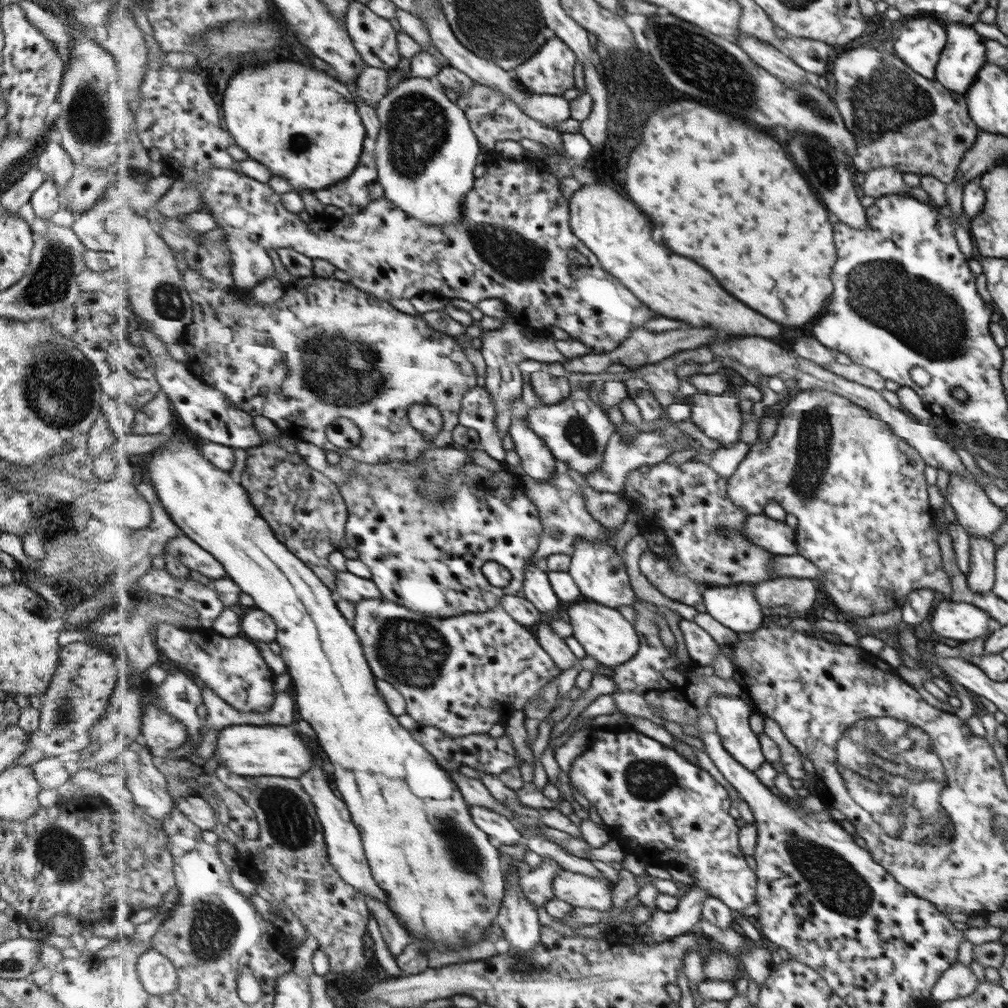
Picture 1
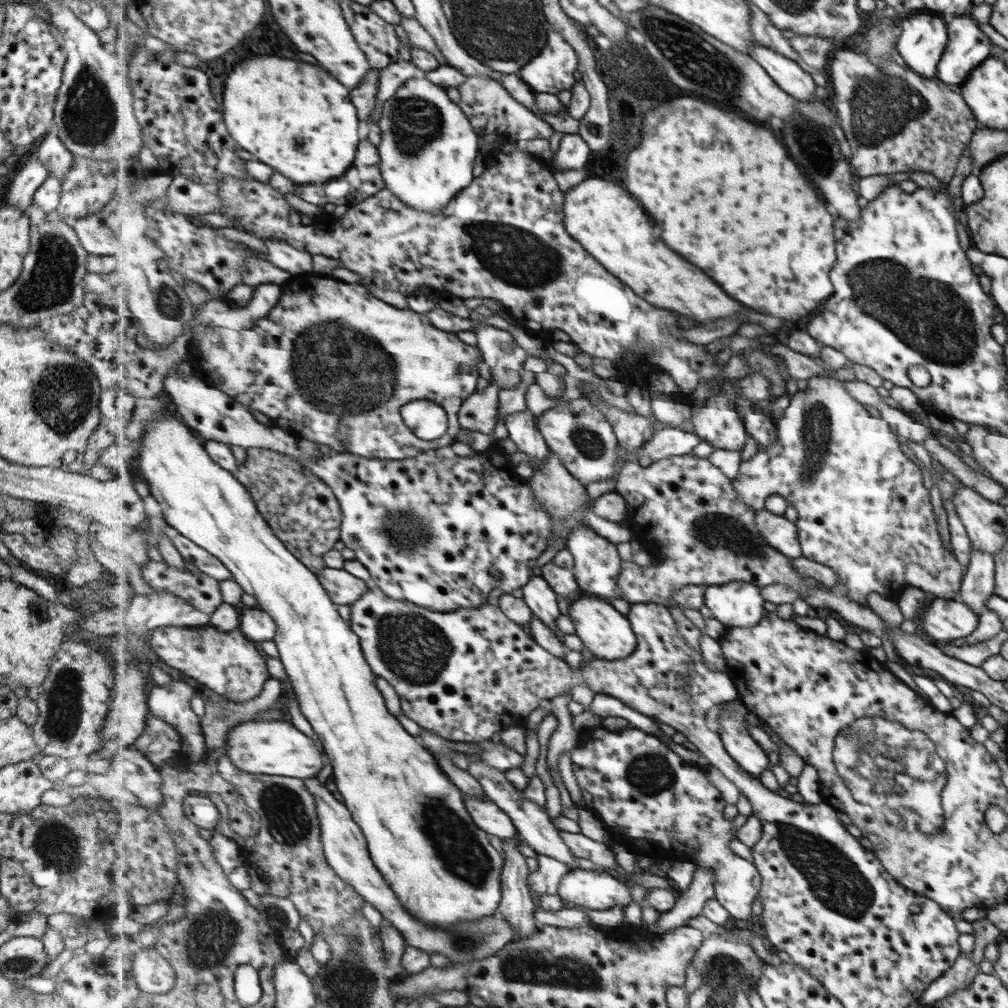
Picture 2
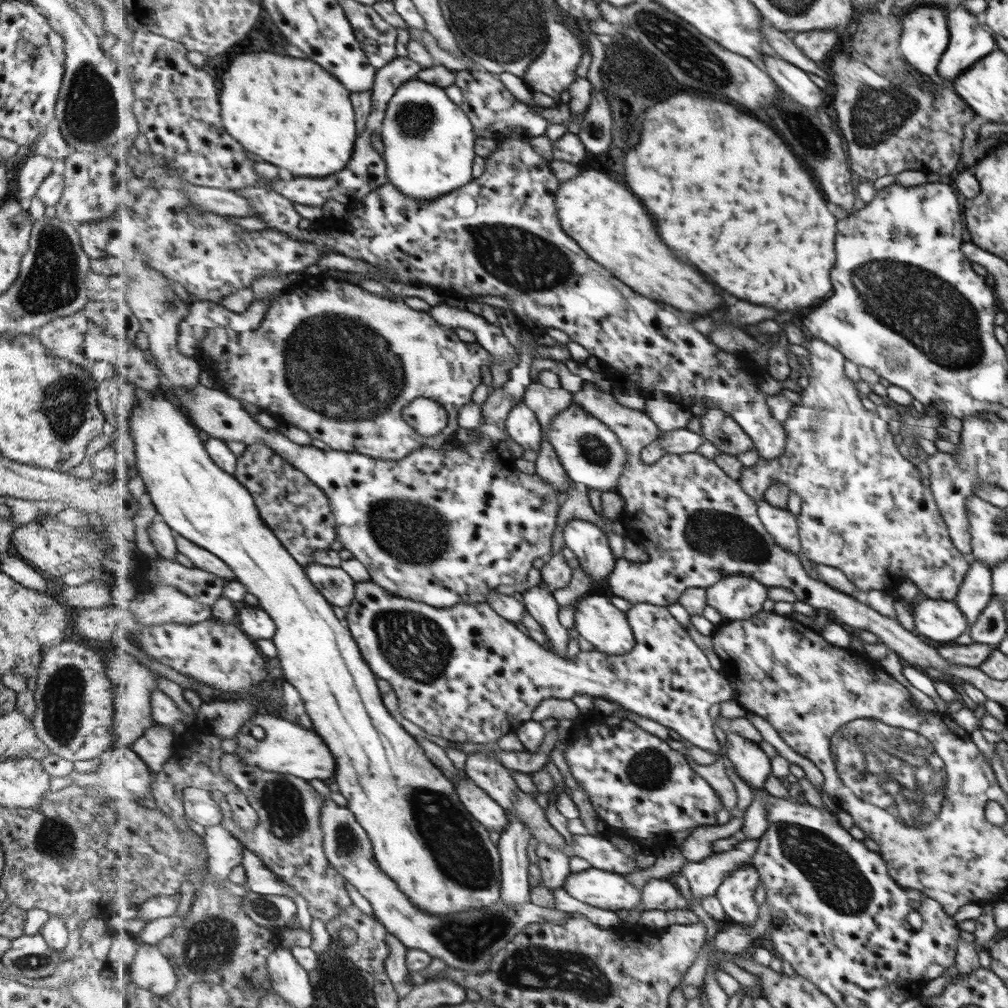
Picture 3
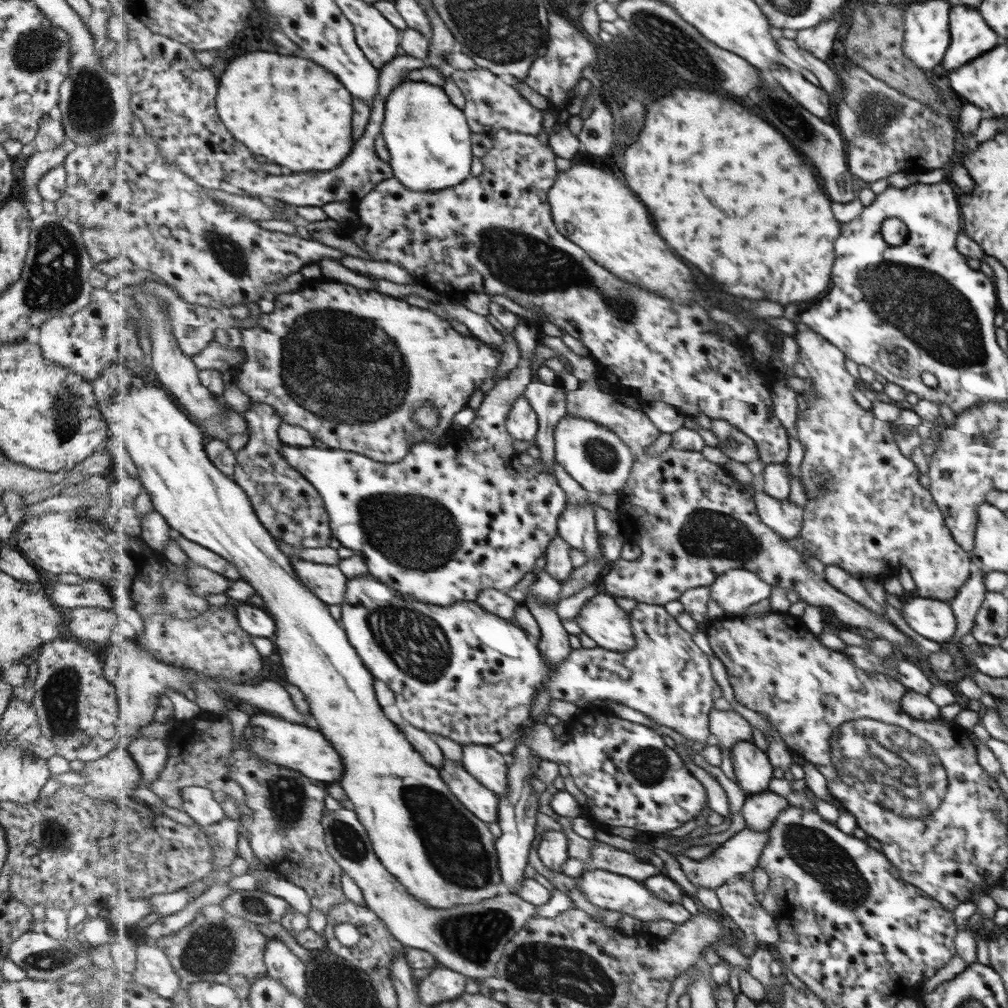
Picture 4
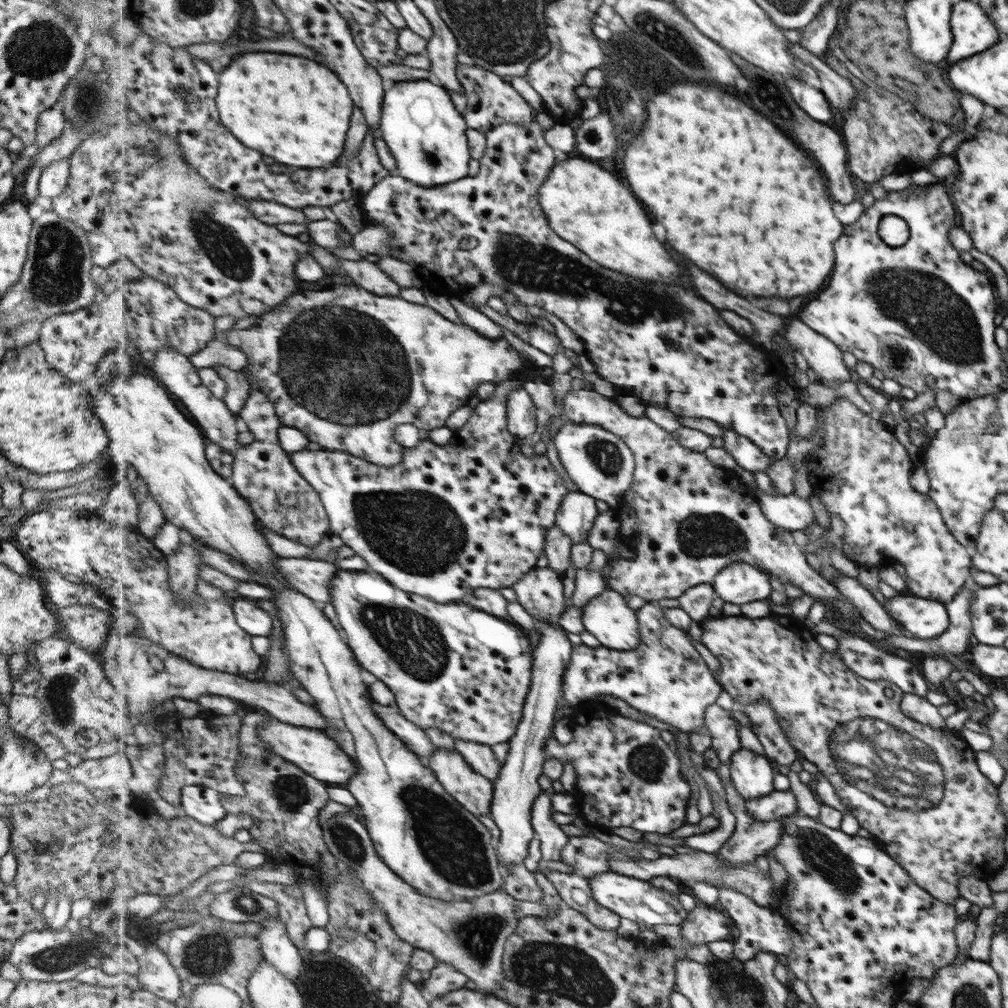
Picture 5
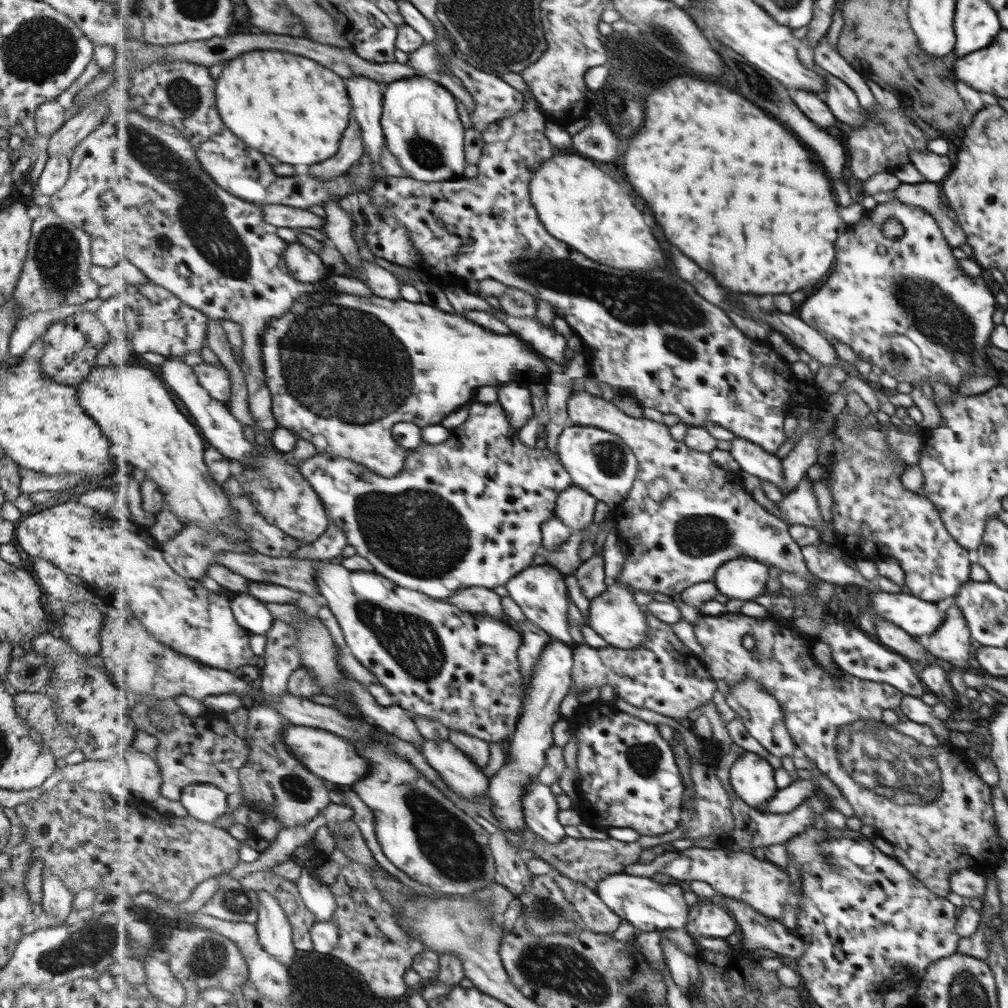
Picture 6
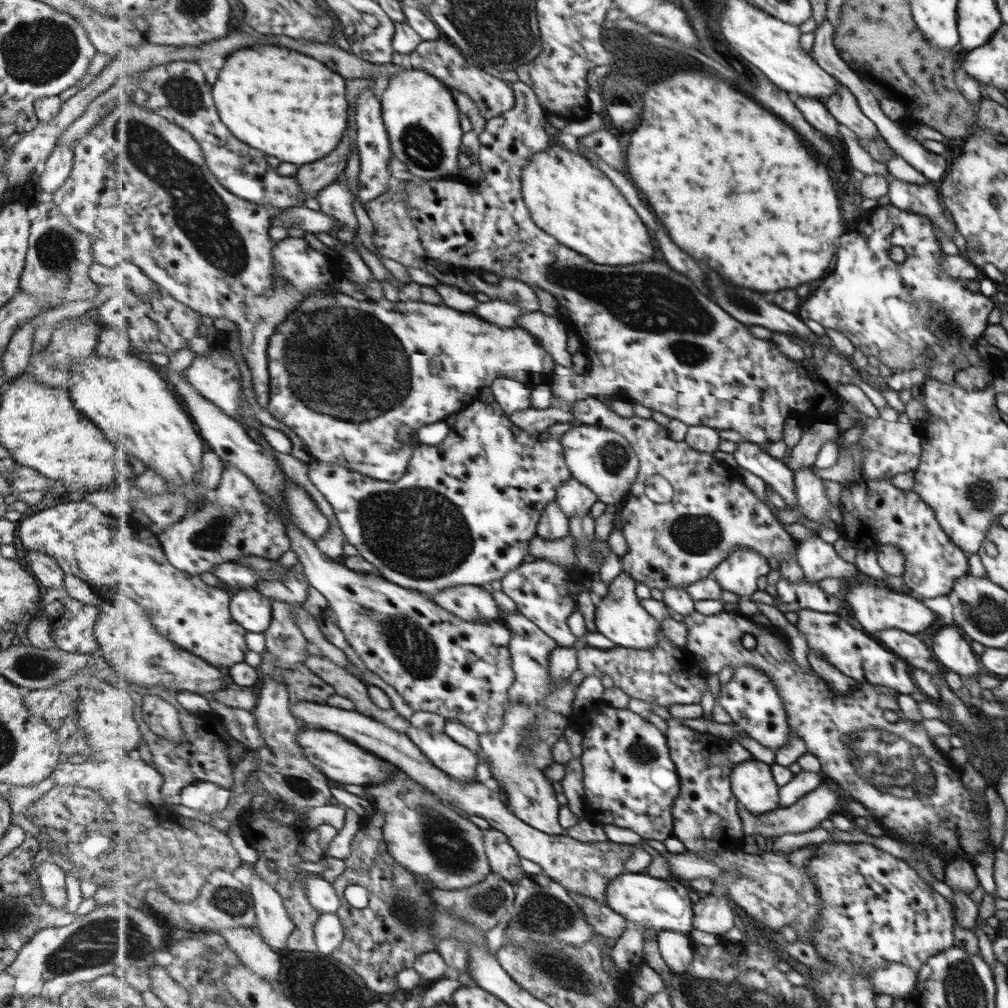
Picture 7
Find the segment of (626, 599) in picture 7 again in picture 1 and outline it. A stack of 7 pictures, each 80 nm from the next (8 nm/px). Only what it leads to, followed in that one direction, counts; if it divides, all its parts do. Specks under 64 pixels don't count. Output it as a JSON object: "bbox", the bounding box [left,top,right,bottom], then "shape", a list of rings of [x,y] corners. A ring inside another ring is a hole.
{"bbox":[566,600,641,666],"shape":[[[580,600],[566,606],[573,625],[574,638],[582,645],[586,654],[597,660],[600,666],[619,666],[632,660],[641,646],[636,626],[623,618],[615,608],[589,600]]]}

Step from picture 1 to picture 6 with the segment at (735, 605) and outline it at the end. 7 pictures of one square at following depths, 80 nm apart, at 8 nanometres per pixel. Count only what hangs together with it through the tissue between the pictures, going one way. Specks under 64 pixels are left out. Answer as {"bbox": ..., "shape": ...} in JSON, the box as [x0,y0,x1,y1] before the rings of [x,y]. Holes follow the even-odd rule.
{"bbox":[715,556,769,600],"shape":[[[745,556],[726,562],[717,571],[715,583],[729,599],[754,600],[767,593],[769,566]]]}

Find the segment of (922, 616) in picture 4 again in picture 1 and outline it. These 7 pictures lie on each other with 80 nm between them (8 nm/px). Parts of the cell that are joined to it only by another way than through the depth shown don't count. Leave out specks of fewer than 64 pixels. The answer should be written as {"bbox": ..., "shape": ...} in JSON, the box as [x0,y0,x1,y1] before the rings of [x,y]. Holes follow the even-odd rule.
{"bbox":[930,599,991,643],"shape":[[[944,599],[930,611],[930,624],[936,637],[951,638],[962,643],[976,640],[984,634],[991,634],[990,616],[966,602],[953,602]],[[989,631],[989,634],[988,634]]]}

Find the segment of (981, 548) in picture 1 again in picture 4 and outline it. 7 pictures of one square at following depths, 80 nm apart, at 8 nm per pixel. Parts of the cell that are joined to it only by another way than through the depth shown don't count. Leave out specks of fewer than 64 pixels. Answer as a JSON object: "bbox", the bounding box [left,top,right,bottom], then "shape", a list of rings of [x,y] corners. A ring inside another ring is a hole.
{"bbox":[949,570,986,642],"shape":[[[979,570],[977,574],[970,574],[968,580],[960,586],[959,592],[950,601],[953,614],[956,615],[956,632],[949,642],[960,642],[961,636],[967,634],[972,629],[974,616],[981,606],[986,593],[984,576],[986,573]]]}

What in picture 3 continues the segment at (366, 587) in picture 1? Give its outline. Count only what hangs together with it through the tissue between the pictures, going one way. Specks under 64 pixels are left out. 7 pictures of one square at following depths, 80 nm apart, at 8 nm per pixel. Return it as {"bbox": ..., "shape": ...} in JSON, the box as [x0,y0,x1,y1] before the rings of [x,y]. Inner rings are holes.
{"bbox":[304,562,358,607],"shape":[[[317,562],[304,567],[318,589],[334,606],[347,607],[355,600],[358,582],[346,570]]]}

